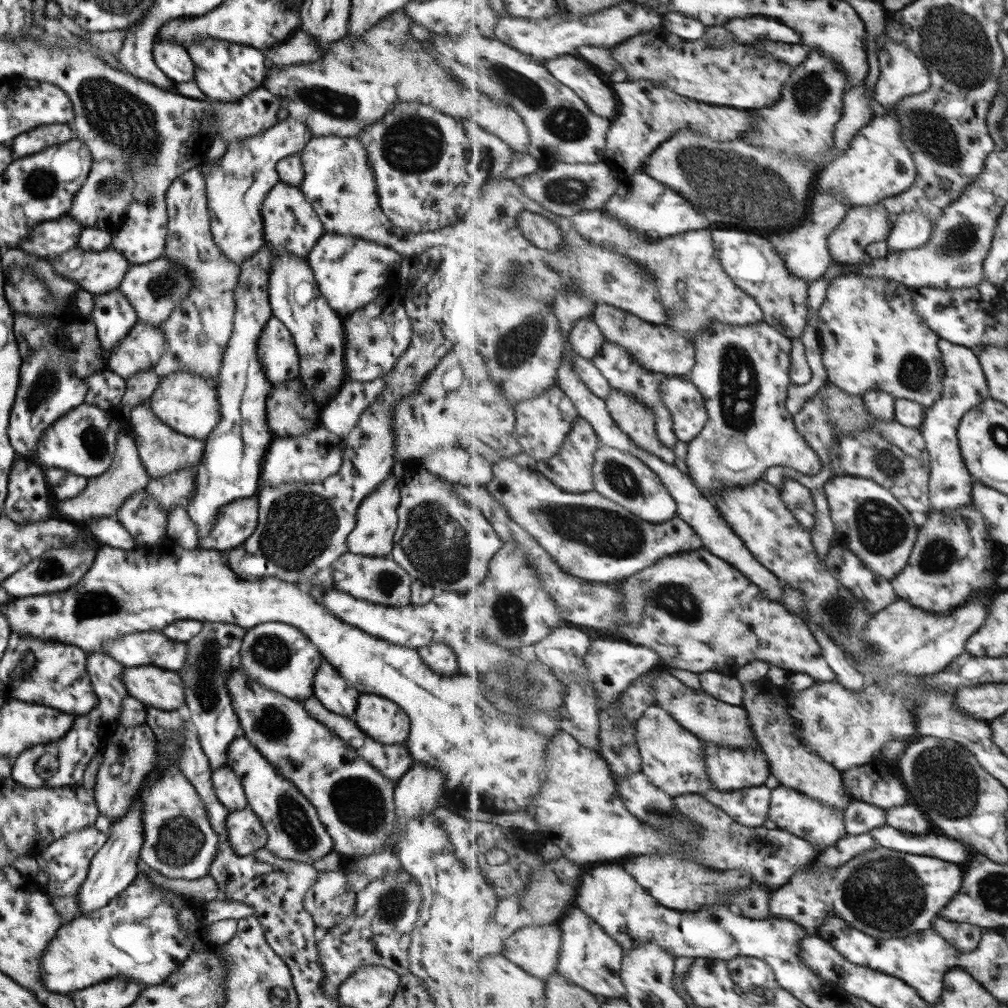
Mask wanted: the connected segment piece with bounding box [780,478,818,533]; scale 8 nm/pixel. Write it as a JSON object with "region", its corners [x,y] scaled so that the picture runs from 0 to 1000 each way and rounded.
{"region":[[[783,474],[776,480],[774,489],[783,506],[786,506],[795,520],[806,529],[810,524],[812,509],[806,486],[796,478]]]}

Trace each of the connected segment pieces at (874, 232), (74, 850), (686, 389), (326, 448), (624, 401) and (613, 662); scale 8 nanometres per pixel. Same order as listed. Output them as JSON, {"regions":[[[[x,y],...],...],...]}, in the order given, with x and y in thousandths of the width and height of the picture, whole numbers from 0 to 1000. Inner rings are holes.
{"regions":[[[[875,200],[864,204],[844,204],[837,219],[822,233],[826,257],[836,263],[856,261],[862,242],[881,238],[886,218]]],[[[86,819],[78,825],[69,825],[51,834],[35,849],[38,862],[47,868],[47,877],[42,881],[50,889],[72,889],[82,877],[90,850],[104,837],[107,829],[94,820]]],[[[653,370],[660,404],[666,408],[673,437],[685,439],[702,421],[702,403],[688,379]]],[[[315,421],[306,431],[298,433],[272,435],[264,444],[257,467],[254,490],[262,482],[275,482],[288,478],[315,479],[327,473],[337,465],[342,450],[340,433],[328,431]]],[[[607,385],[606,392],[602,394],[603,407],[608,417],[619,427],[630,440],[642,448],[657,454],[664,460],[670,460],[668,444],[660,442],[651,428],[651,413],[648,406],[640,400],[616,390],[616,387]]],[[[590,635],[579,653],[583,676],[590,682],[596,704],[605,696],[615,691],[633,673],[646,668],[646,665],[657,656],[655,649],[643,641],[606,635]]]]}

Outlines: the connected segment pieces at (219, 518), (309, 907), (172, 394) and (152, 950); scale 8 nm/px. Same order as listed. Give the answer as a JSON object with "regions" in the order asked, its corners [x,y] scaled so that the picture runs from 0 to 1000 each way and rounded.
{"regions":[[[[254,491],[236,494],[215,505],[209,528],[201,536],[201,543],[225,548],[235,544],[252,528],[256,513]]],[[[337,863],[314,864],[313,876],[303,886],[300,898],[318,927],[349,907],[352,892],[353,886],[345,882]]],[[[183,367],[160,373],[156,386],[148,393],[147,402],[152,411],[170,427],[197,437],[205,435],[211,424],[218,419],[217,401],[210,381]]],[[[137,865],[130,877],[104,899],[63,915],[40,950],[40,971],[47,983],[64,986],[115,968],[133,972],[141,981],[160,976],[190,943],[185,922],[178,919],[175,903],[163,893],[162,886],[158,880],[152,880],[143,866]]]]}

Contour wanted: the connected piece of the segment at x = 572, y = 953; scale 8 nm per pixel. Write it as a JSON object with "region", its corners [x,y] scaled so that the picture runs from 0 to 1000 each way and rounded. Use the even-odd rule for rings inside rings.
{"region":[[[567,900],[555,914],[558,923],[556,953],[552,964],[600,990],[621,990],[622,979],[617,970],[617,954],[621,942],[579,903]]]}

